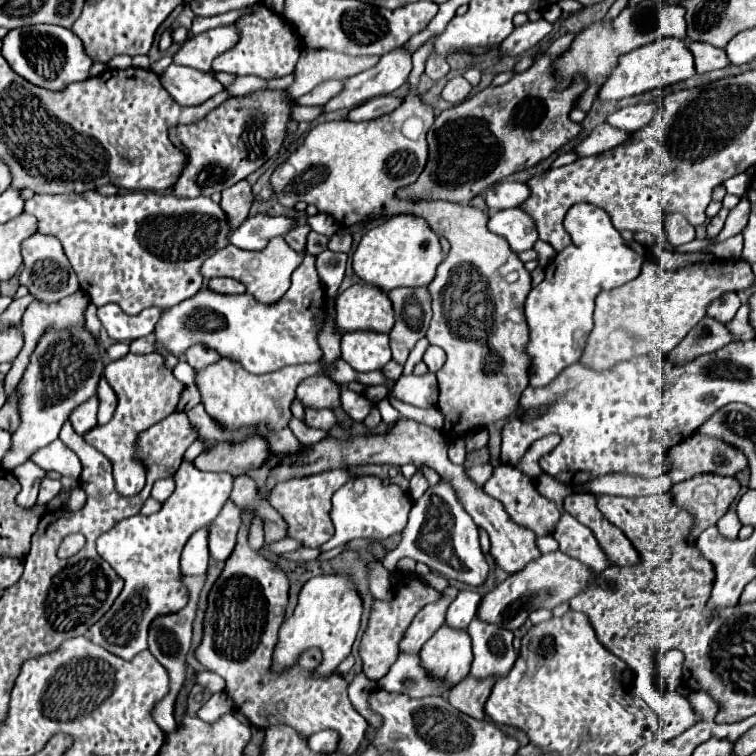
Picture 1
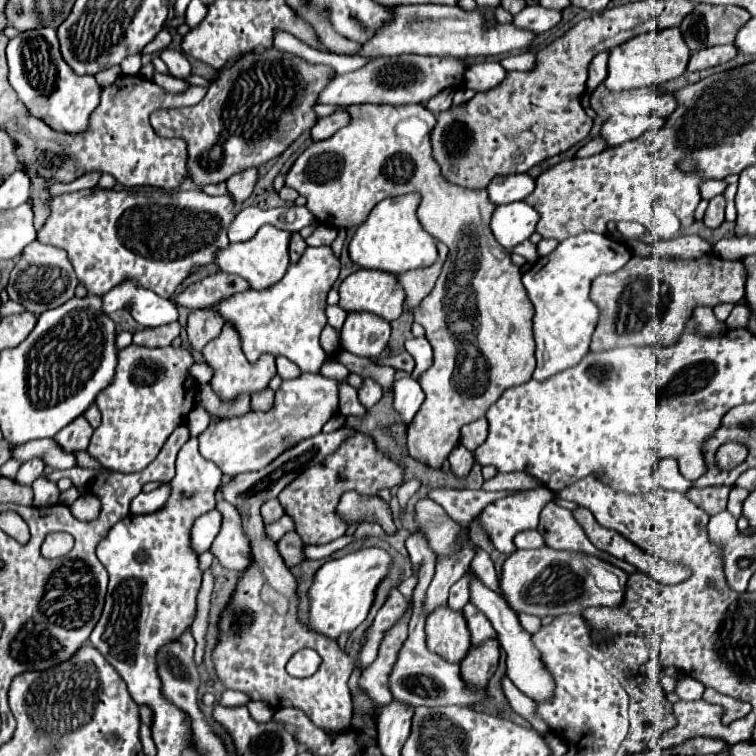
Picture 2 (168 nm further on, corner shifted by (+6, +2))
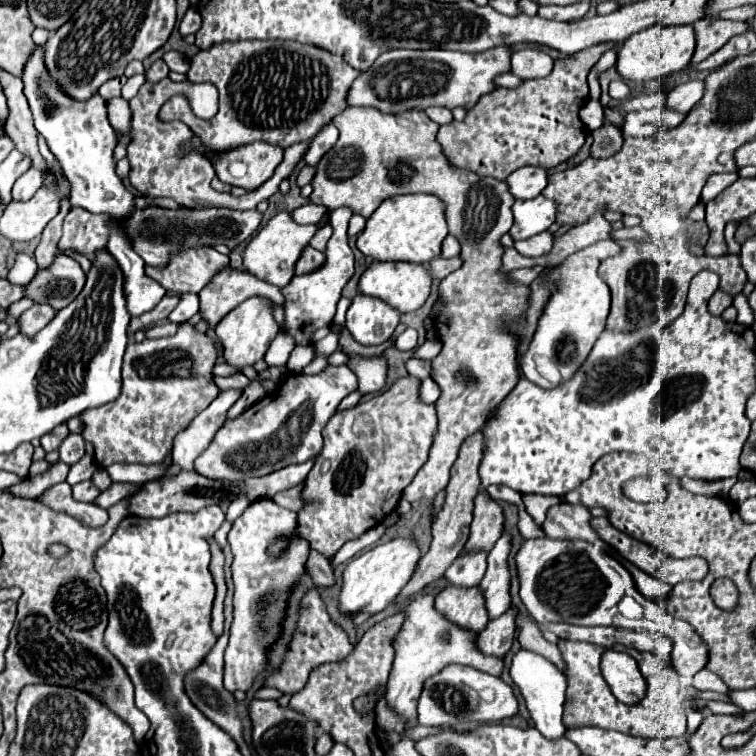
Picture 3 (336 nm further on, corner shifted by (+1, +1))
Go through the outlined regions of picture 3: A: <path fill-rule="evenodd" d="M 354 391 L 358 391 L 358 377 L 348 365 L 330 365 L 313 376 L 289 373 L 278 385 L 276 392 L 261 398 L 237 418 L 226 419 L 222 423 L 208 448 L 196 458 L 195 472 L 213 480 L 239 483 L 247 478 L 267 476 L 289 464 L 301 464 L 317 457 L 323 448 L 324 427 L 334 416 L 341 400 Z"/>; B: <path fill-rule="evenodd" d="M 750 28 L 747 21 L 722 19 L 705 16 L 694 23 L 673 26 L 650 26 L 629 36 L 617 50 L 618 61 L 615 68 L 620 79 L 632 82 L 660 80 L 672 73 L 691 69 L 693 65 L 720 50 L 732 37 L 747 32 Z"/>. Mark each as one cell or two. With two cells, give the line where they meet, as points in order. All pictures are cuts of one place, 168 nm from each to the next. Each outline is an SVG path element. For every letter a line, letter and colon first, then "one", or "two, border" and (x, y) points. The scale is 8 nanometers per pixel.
A: one
B: two, border (691, 24), (694, 32), (694, 50), (692, 59), (689, 62), (690, 68)

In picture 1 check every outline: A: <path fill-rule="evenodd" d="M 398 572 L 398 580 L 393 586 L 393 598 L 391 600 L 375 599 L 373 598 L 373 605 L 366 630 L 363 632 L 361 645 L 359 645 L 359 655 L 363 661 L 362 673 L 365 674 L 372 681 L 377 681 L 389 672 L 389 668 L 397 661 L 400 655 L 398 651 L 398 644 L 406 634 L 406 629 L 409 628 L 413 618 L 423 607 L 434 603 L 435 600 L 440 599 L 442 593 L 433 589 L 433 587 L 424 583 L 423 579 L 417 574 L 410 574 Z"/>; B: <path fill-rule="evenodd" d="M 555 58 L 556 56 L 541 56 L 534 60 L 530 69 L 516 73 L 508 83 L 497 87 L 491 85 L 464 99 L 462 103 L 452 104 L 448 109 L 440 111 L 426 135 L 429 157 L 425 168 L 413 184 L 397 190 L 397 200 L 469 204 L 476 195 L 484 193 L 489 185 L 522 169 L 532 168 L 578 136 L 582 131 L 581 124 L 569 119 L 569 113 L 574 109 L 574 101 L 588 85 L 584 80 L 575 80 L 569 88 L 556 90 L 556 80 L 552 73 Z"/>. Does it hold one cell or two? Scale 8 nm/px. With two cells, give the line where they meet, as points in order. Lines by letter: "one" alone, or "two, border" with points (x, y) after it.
A: one
B: one

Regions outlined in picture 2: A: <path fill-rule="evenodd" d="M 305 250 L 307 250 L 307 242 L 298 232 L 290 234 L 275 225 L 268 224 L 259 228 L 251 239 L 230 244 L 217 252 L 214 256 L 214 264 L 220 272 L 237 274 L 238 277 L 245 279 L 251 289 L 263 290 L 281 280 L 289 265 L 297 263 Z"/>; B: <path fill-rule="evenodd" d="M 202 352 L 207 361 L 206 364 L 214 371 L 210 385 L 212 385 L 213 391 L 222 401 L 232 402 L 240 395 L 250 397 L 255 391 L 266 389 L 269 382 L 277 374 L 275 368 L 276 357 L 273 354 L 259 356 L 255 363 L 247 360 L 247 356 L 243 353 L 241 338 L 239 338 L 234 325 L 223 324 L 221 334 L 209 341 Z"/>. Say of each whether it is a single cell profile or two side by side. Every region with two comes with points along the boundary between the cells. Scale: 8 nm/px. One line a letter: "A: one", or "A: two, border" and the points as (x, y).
A: two, border (290, 234), (288, 245), (290, 263)
B: one

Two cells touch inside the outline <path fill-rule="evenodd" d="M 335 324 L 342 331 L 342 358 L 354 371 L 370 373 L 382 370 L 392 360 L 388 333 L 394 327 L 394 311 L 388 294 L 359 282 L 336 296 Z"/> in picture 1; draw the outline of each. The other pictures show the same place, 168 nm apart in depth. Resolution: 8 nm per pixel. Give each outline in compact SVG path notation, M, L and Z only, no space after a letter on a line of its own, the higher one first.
M362 282L336 296L334 319L342 334L353 331L388 334L395 324L388 294Z
M353 331L341 338L342 358L354 371L370 373L382 370L392 360L388 334Z

